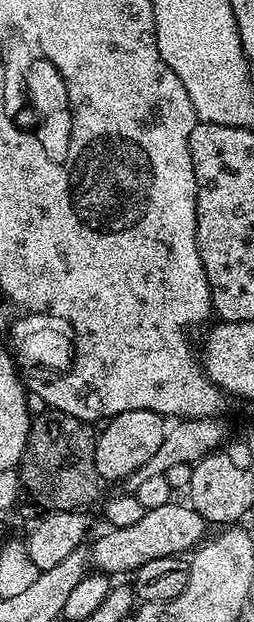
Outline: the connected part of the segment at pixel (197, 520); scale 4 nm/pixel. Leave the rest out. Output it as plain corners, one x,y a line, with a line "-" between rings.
169,503
162,507
145,509
142,519
138,519
138,523
130,523
130,527
109,528
108,533
102,534
90,545
91,568
105,575
132,575
138,567
142,567
142,563
150,563
150,559
179,557
195,550
205,540
206,522
188,503
176,504

